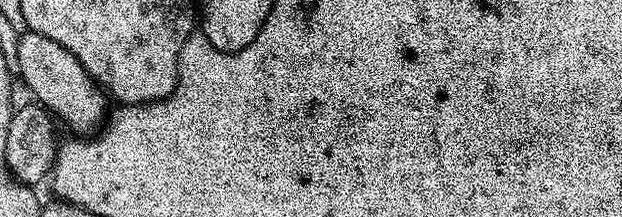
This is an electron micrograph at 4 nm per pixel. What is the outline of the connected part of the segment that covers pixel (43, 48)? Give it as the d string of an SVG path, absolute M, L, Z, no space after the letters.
M31 31L20 34L18 71L19 80L24 81L25 87L36 96L33 98L59 120L61 117L70 128L77 129L80 132L77 134L95 134L105 124L109 98L62 43L54 43L54 39L46 39L46 35Z

